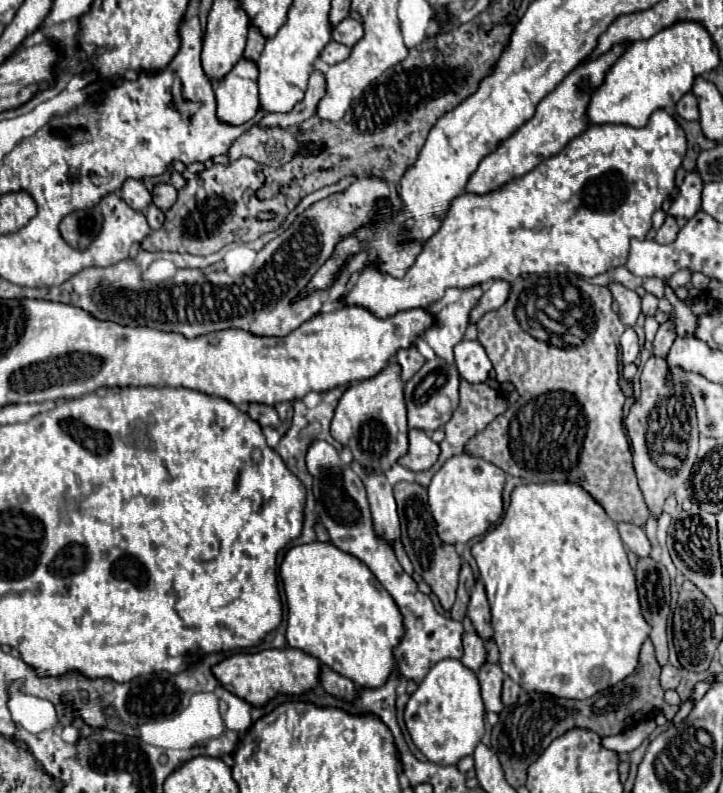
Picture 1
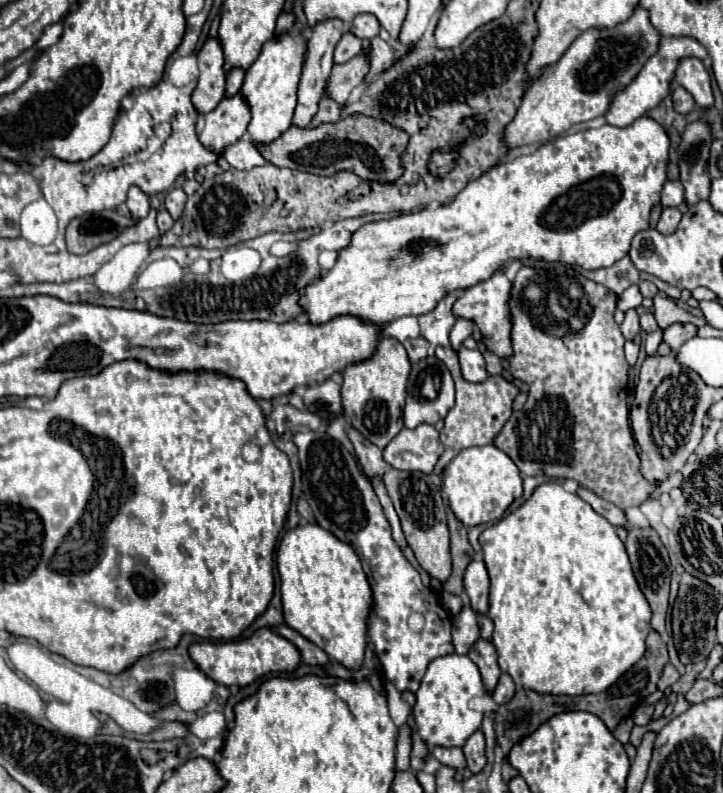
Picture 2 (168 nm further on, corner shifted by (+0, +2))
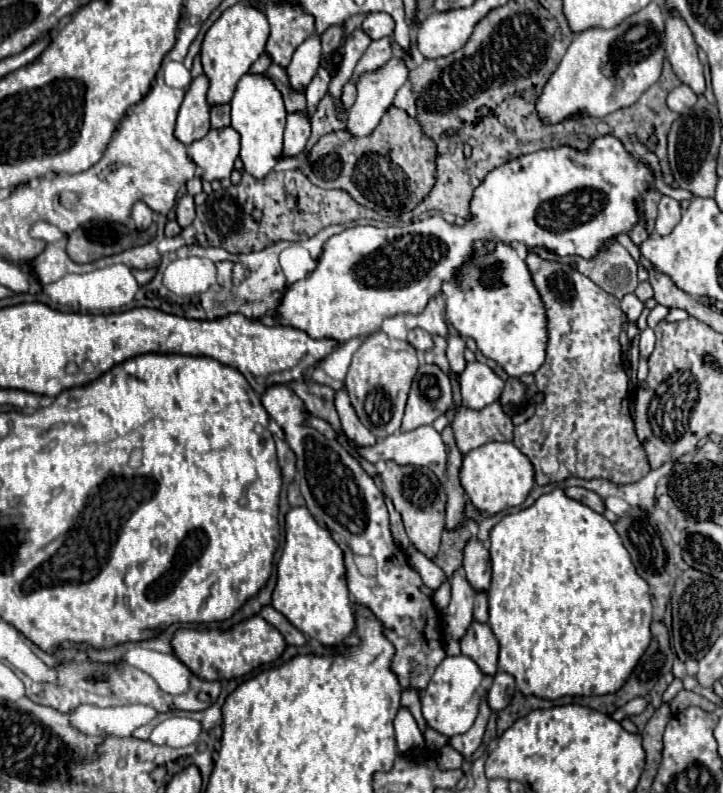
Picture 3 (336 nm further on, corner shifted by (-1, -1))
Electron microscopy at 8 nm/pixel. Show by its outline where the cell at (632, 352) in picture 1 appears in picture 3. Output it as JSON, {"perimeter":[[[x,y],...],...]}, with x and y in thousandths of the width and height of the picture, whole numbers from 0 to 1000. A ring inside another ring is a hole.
{"perimeter":[[[864,371],[864,376],[859,378],[859,391],[867,396],[870,406],[881,406],[889,393],[889,381],[878,371]]]}

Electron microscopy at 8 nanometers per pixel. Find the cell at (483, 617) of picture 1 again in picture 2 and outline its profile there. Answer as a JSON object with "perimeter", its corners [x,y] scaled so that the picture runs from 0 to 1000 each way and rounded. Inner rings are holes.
{"perimeter":[[[653,705],[642,723],[642,740],[650,753],[650,763],[656,763],[656,770],[672,773],[675,770],[675,720],[667,705]]]}

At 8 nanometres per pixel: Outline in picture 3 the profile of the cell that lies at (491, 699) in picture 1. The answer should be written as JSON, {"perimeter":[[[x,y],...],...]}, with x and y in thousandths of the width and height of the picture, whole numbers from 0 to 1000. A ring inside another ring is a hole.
{"perimeter":[[[654,784],[646,799],[638,805],[638,822],[660,835],[668,850],[685,852],[690,810],[685,807],[676,787]]]}

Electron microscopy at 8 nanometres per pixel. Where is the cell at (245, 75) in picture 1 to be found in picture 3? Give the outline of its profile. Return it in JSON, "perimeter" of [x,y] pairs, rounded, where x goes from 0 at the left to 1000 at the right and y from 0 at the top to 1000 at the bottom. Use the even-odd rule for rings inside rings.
{"perimeter":[[[320,159],[289,164],[278,177],[261,182],[261,199],[284,214],[284,227],[317,224],[322,217],[322,204],[331,197],[331,166]]]}

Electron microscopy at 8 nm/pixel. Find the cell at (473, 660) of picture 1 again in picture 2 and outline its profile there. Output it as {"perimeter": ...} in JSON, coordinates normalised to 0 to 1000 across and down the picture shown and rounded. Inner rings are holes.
{"perimeter":[[[642,758],[642,765],[625,781],[625,808],[628,808],[631,823],[645,826],[650,813],[656,813],[656,808],[664,803],[661,783],[658,781],[661,781],[658,770],[650,765],[647,758]]]}

